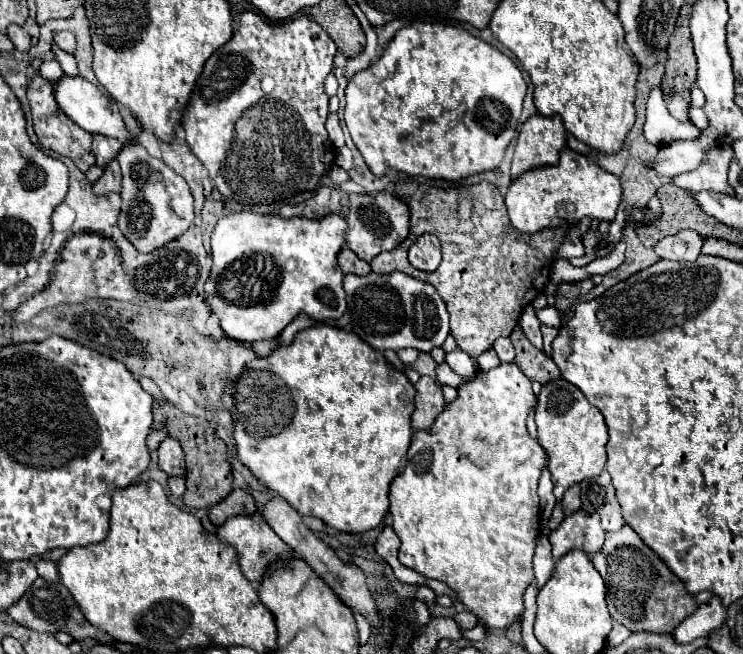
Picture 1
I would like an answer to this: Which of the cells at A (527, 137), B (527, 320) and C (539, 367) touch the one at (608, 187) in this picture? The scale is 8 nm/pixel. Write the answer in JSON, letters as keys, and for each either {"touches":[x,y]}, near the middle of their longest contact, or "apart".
{"A":{"touches":[541,165]},"B":"apart","C":"apart"}

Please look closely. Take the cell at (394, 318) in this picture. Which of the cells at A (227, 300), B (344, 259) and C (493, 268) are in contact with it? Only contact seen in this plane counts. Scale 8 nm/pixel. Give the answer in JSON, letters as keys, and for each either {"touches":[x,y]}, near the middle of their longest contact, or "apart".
{"A":{"touches":[344,293]},"B":{"touches":[358,275]},"C":{"touches":[424,281]}}

